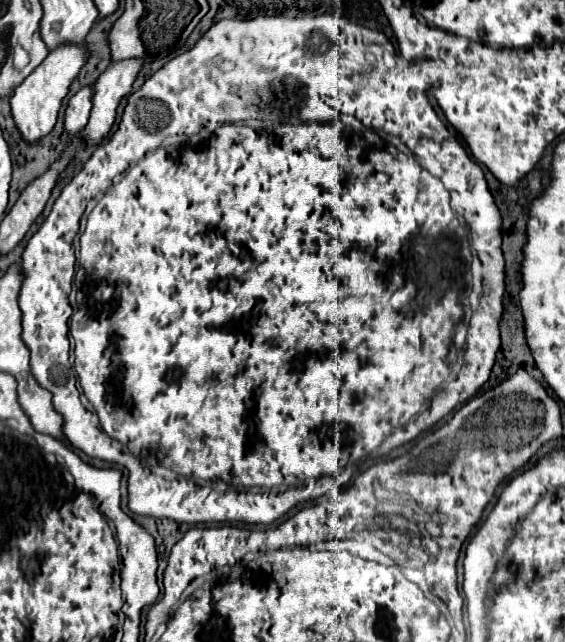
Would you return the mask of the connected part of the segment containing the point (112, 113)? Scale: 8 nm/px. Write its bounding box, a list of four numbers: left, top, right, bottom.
[80,58,142,146]

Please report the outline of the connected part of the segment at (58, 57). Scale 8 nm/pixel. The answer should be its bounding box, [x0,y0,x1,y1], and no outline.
[10,46,88,144]

